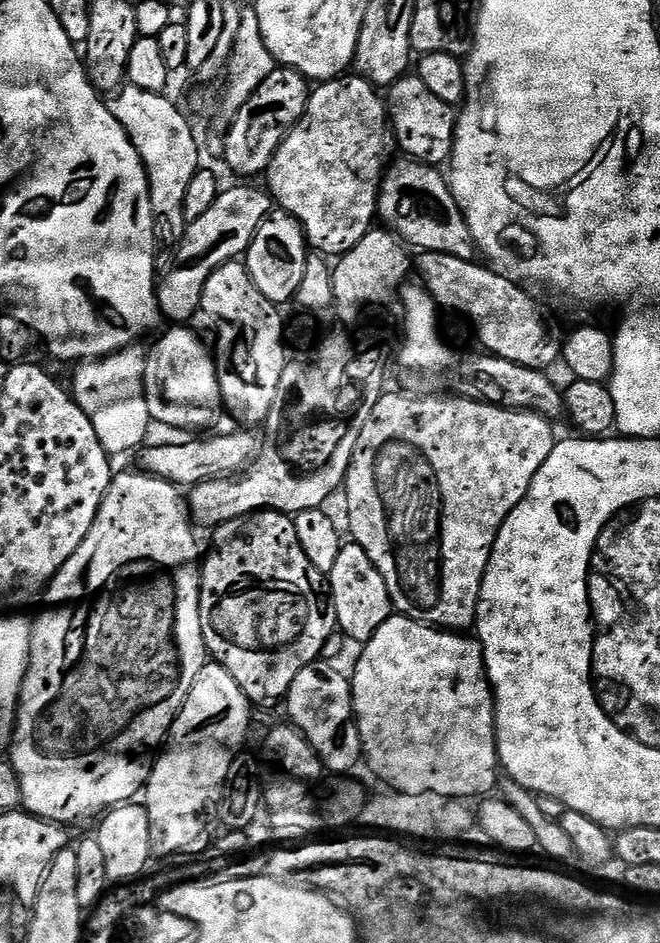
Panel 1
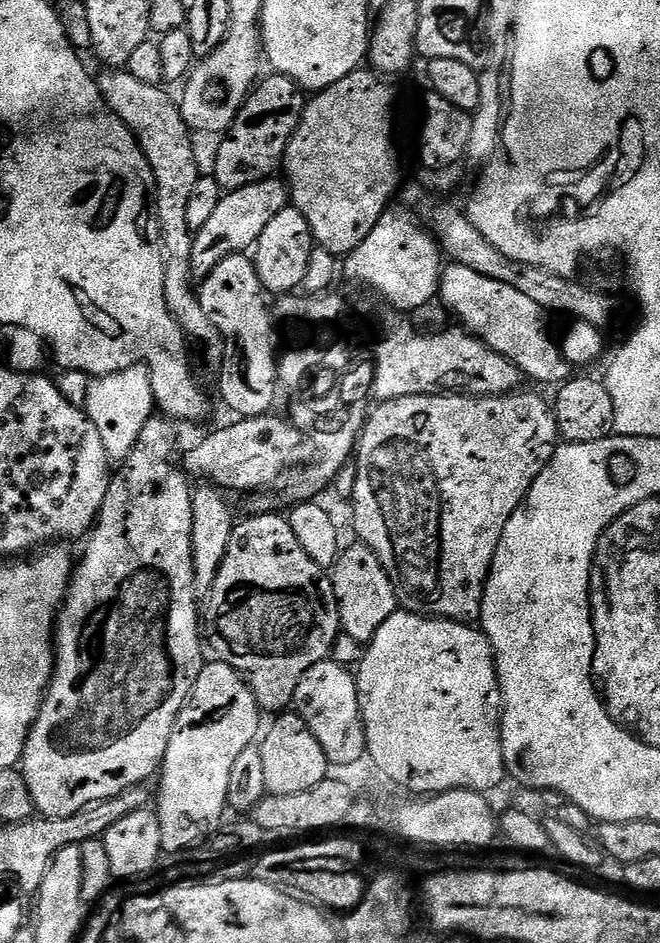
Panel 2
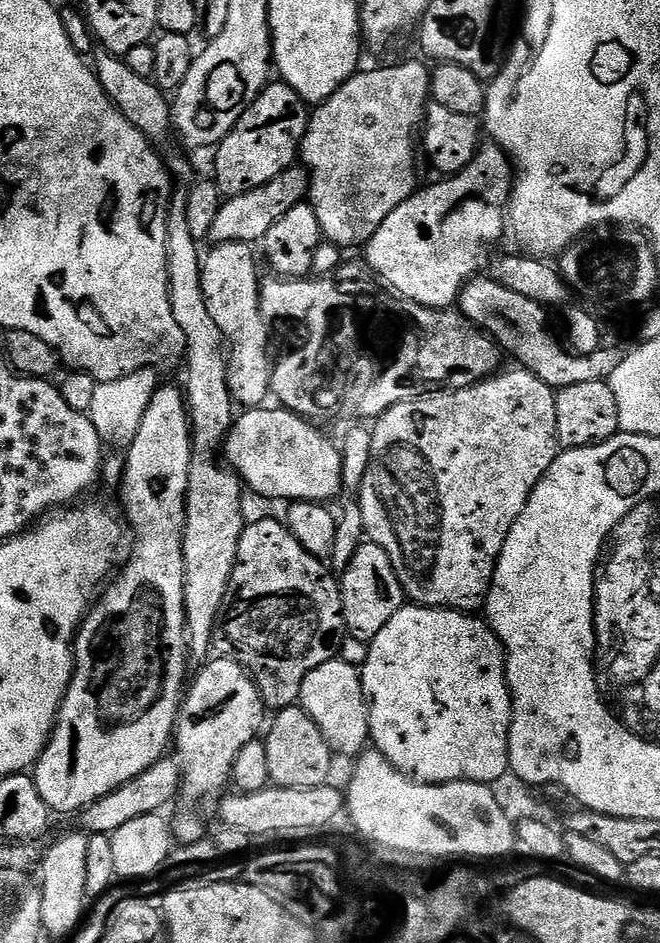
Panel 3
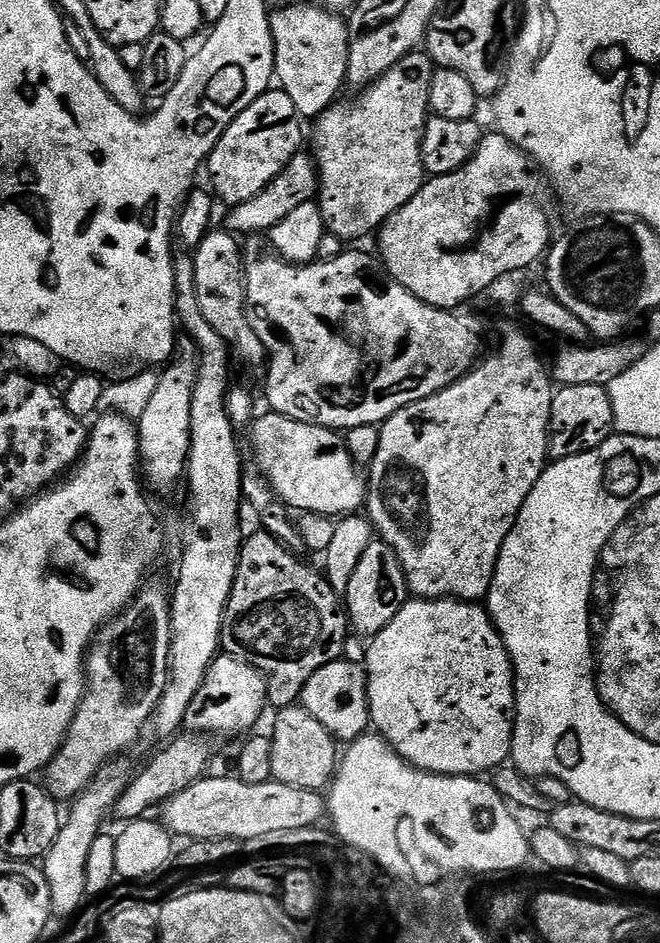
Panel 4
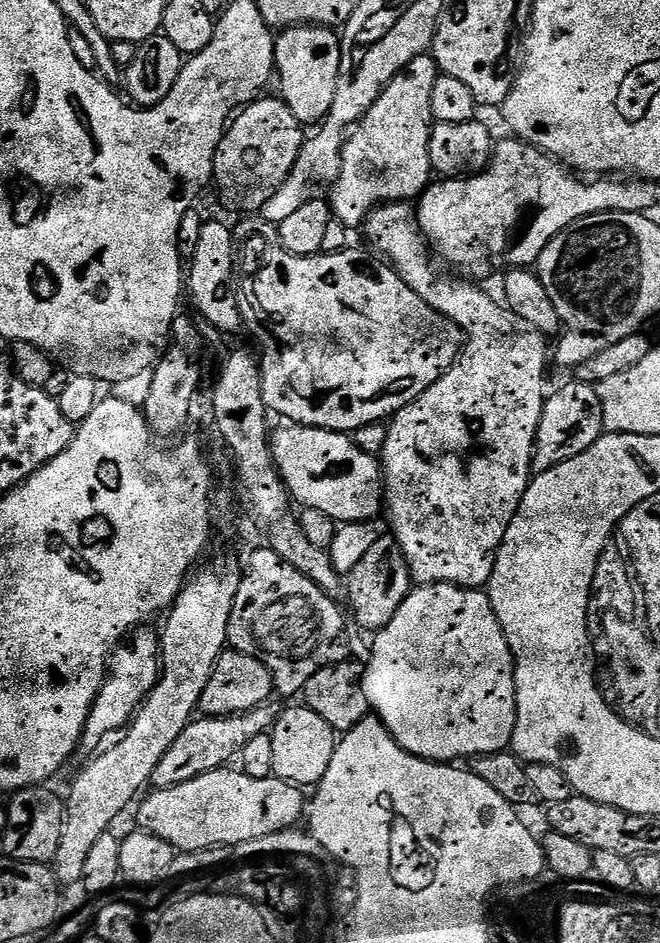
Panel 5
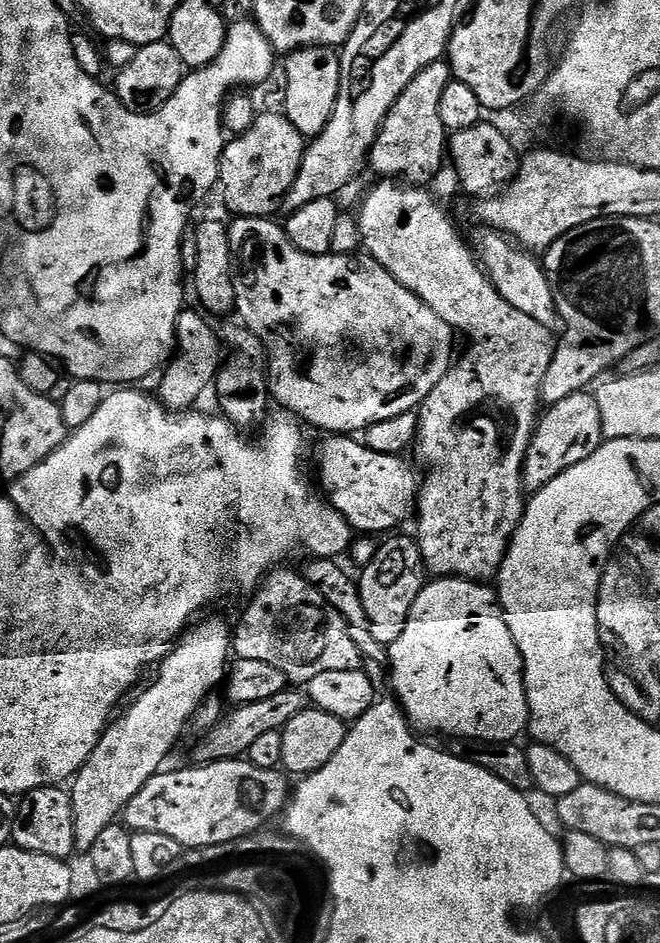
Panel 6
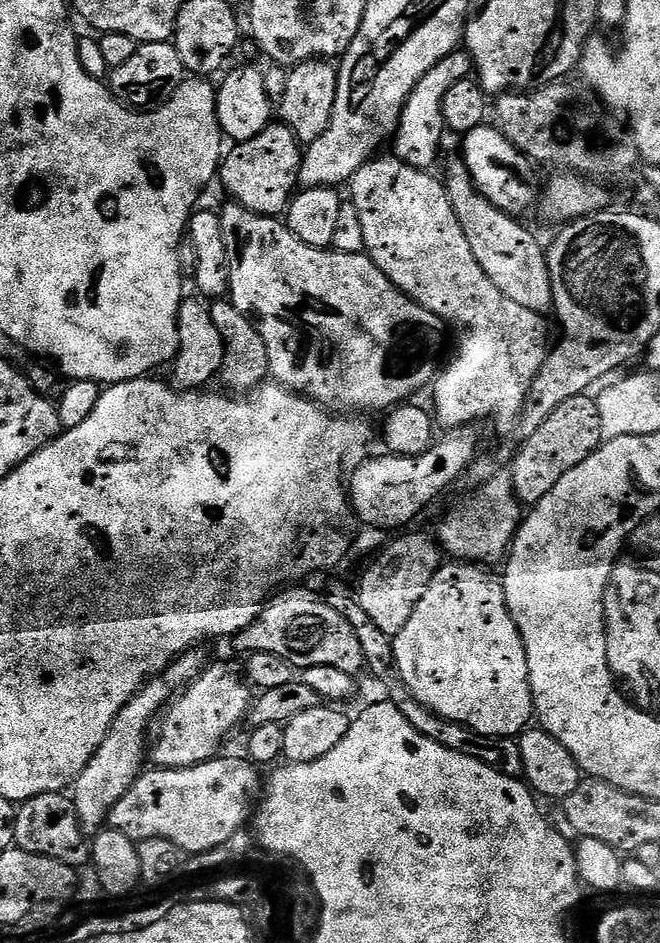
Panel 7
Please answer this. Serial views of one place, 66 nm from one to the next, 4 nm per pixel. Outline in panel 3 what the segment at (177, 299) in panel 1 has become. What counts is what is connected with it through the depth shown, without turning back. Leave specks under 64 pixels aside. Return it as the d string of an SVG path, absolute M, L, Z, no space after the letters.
M293 166L287 168L282 174L278 174L278 178L270 178L270 182L266 182L246 194L238 194L225 199L221 203L217 217L214 218L207 239L213 245L263 241L270 226L274 226L274 222L278 222L278 218L282 218L282 214L286 214L286 210L294 210L294 206L305 203L309 179L310 177L303 167Z

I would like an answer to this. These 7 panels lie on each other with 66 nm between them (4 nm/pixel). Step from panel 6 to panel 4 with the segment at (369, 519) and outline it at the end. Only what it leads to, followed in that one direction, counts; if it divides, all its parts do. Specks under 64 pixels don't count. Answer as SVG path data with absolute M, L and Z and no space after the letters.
M270 410L264 416L259 415L252 422L249 431L252 448L258 460L257 469L271 482L272 489L289 509L301 513L318 513L329 518L342 518L355 515L365 507L368 494L367 477L363 471L359 472L359 465L349 445L347 448L335 429L298 422Z

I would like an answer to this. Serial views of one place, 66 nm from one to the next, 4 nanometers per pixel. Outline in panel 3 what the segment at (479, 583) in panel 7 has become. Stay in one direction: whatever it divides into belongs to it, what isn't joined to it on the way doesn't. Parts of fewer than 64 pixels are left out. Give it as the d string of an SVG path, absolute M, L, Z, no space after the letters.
M409 603L398 609L367 645L368 657L360 668L360 681L368 702L371 743L398 771L422 784L472 780L490 786L510 772L508 730L512 695L504 672L504 648L487 619L478 617L454 608L425 608Z

